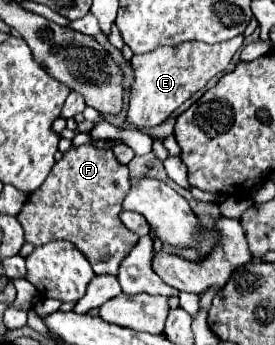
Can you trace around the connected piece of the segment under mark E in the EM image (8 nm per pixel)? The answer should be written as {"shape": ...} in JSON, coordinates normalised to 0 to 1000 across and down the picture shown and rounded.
{"shape":[[[865,101],[836,119],[756,130],[756,125],[662,125],[633,136],[575,136],[524,159],[487,159],[473,171],[487,194],[487,235],[473,246],[473,293],[458,351],[495,374],[567,368],[604,351],[676,287],[691,287],[720,258],[735,258],[778,217],[807,212],[851,154],[887,125],[887,107]]]}

